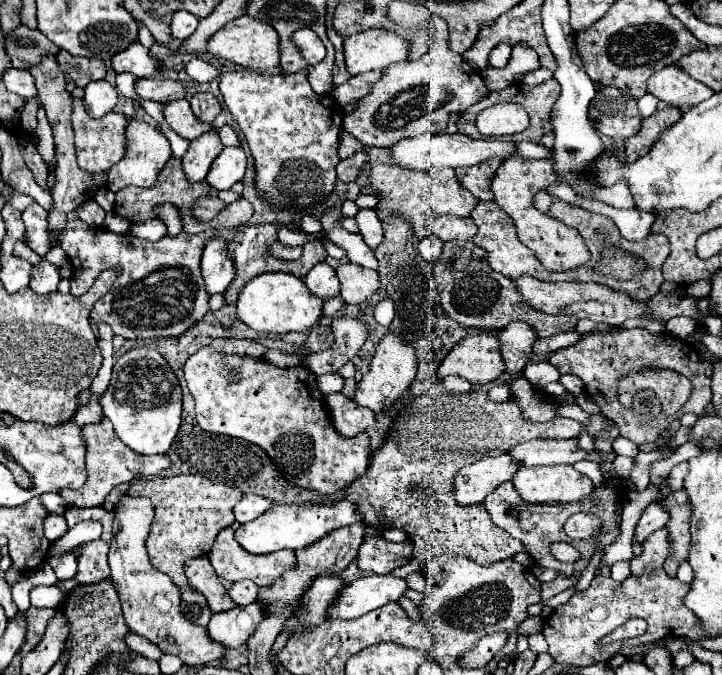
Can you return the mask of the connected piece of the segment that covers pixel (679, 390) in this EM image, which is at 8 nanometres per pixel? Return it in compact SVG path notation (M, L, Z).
M667 369L639 371L621 379L619 383L621 405L631 407L633 397L643 389L651 389L657 395L662 406L662 413L669 416L679 411L691 397L693 385L685 375L679 375L675 371L667 371Z

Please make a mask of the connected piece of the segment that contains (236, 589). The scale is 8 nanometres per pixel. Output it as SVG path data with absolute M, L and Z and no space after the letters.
M237 581L237 583L233 583L229 587L229 597L239 607L243 607L243 605L249 605L249 603L253 603L257 599L257 589L259 587L253 581Z

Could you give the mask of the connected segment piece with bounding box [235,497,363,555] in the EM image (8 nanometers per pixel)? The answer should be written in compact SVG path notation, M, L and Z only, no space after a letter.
M347 497L335 501L335 503L305 503L305 505L279 505L265 511L261 517L257 517L251 523L241 525L241 529L235 531L237 543L247 549L249 553L263 555L273 553L279 549L303 549L307 545L313 545L321 537L329 535L333 529L341 529L345 525L363 523L361 513L357 511L357 503L349 501Z

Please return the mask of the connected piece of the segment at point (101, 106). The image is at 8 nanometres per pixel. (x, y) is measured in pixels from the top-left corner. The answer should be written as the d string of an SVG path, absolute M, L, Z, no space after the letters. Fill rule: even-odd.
M101 79L101 81L91 81L87 87L85 87L85 107L87 107L87 113L91 117L103 117L105 113L109 113L117 103L117 91L115 87Z

